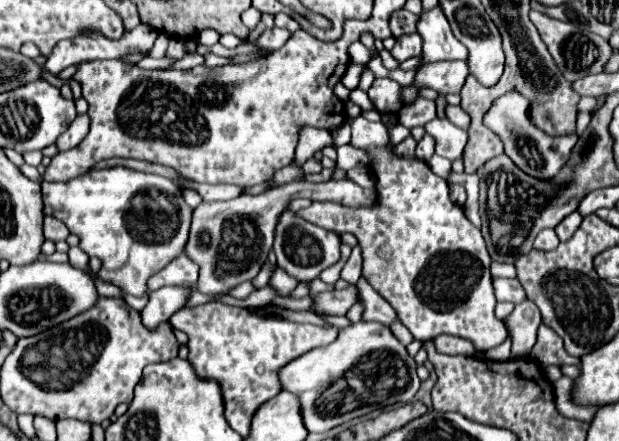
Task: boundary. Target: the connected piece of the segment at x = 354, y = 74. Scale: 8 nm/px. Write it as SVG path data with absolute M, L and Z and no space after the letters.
M351 63L350 68L346 70L346 74L344 74L344 78L342 78L342 84L344 84L348 90L354 90L354 88L358 86L358 80L360 80L360 74L362 74L364 68L366 68L366 65Z

